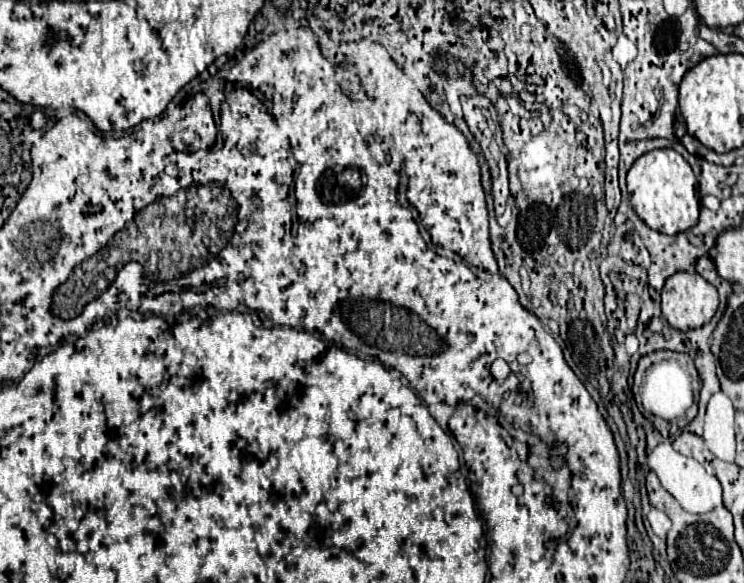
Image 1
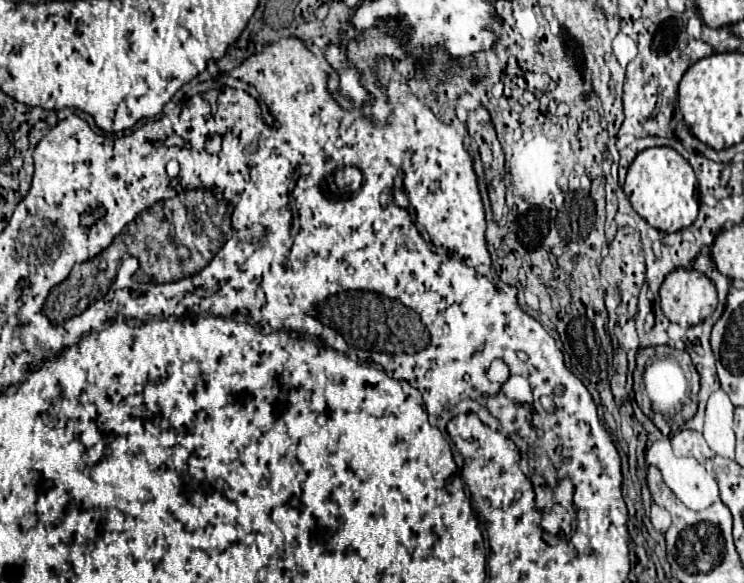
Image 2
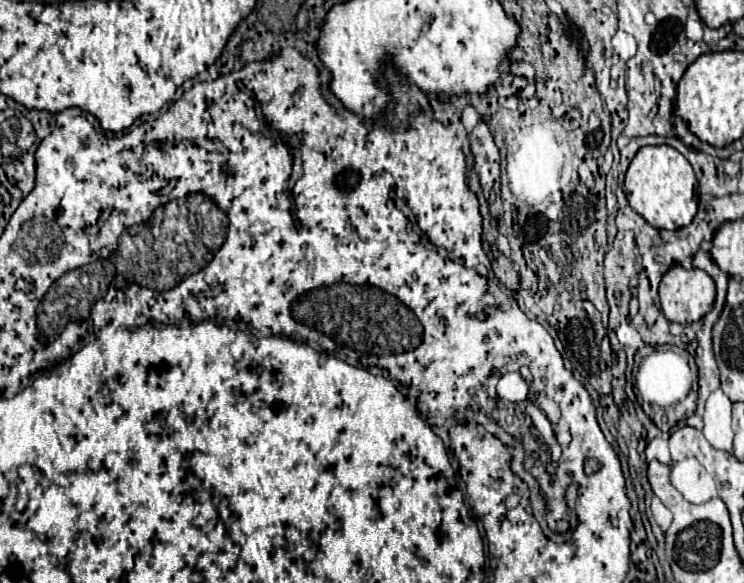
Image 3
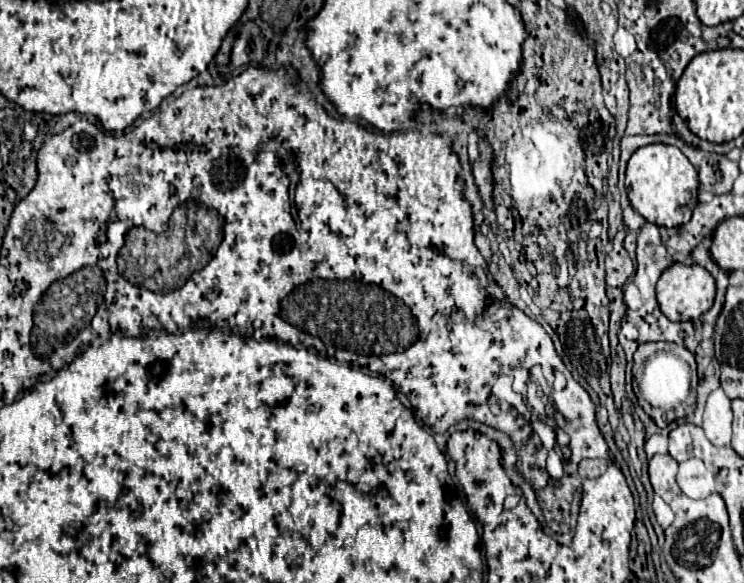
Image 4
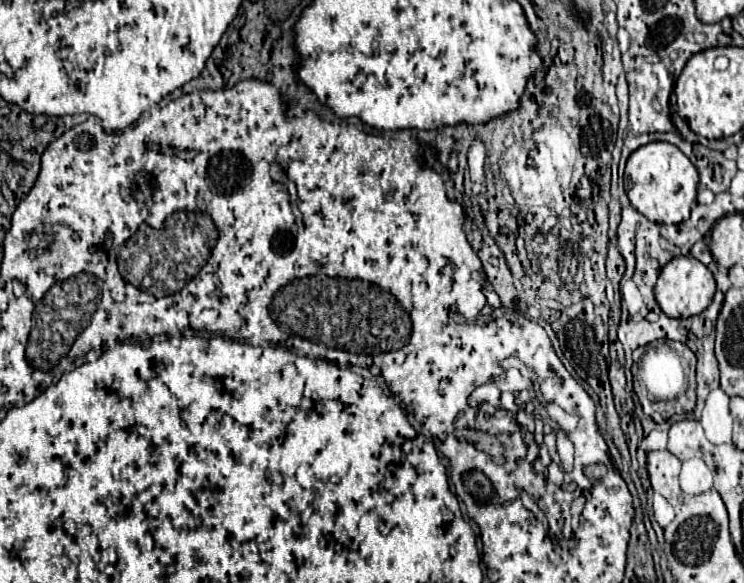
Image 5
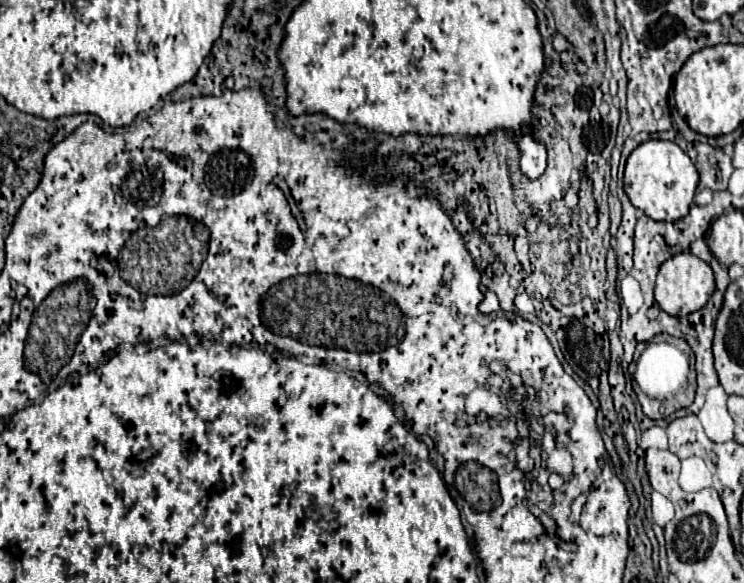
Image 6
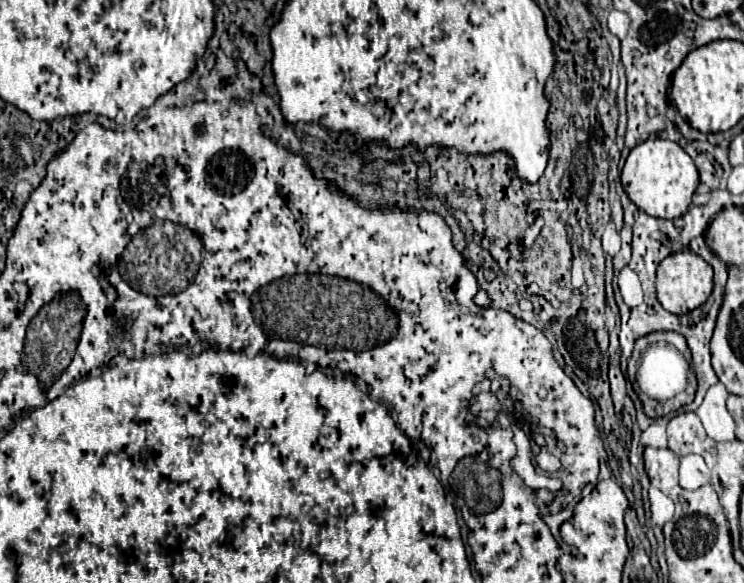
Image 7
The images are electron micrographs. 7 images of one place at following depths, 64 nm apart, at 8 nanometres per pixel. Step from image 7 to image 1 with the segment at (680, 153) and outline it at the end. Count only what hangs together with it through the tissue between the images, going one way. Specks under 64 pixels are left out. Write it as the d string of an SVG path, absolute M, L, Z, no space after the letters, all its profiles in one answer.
M672 148L652 150L642 154L628 170L628 194L636 214L652 228L664 234L680 234L692 228L698 220L700 196L698 182L690 164Z

